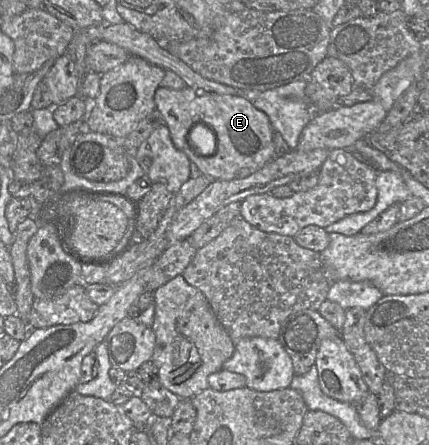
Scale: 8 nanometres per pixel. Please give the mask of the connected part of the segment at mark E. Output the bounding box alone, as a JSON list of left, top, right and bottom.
[154,86,274,180]

